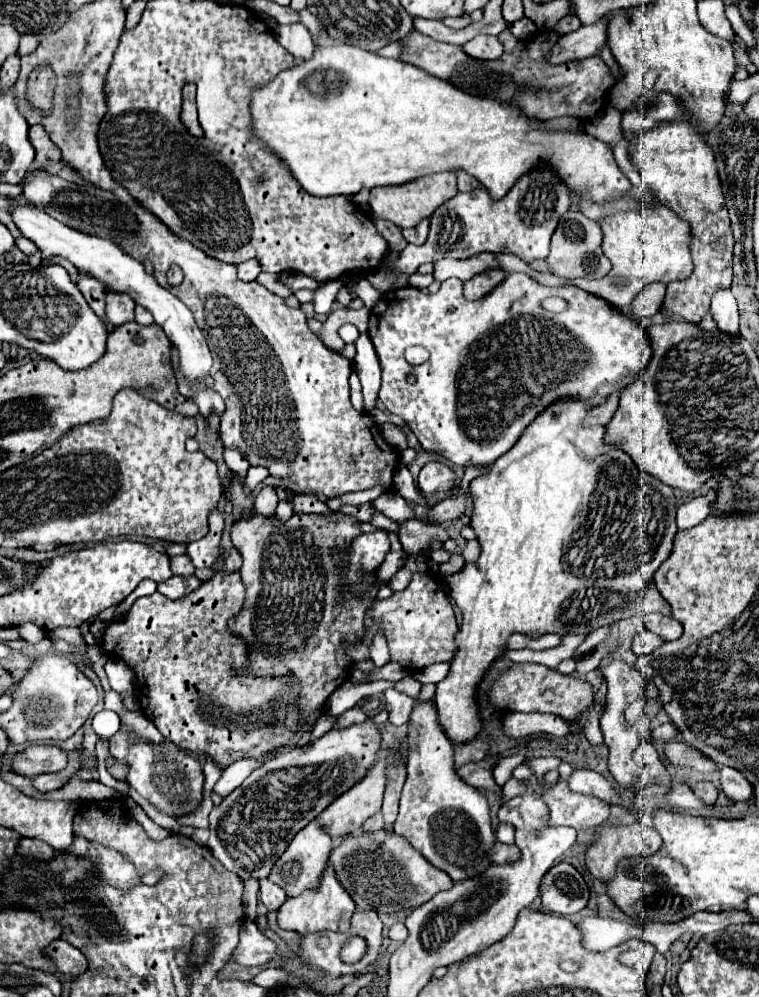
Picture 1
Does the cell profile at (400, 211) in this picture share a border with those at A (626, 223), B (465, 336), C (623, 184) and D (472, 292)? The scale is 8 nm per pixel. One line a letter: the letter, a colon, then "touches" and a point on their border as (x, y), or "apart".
A: apart
B: apart
C: touches (413, 179)
D: apart

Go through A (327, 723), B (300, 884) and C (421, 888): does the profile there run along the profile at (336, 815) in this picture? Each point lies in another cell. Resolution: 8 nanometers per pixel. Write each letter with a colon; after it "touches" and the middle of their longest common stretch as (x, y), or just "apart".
A: apart
B: touches (325, 830)
C: touches (347, 834)

